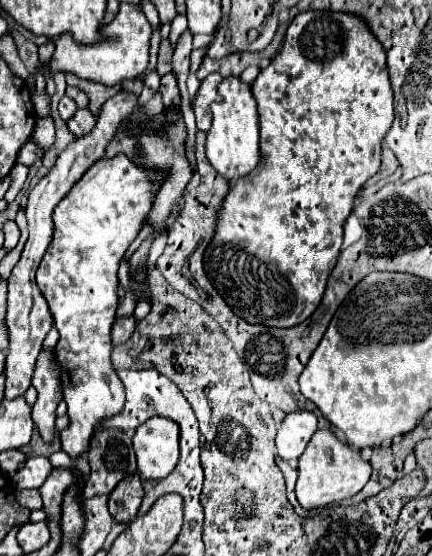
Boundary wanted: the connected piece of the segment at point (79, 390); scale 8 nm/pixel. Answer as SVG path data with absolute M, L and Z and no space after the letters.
M123 154L115 158L101 158L79 178L79 182L75 182L75 186L57 204L53 212L53 224L55 224L53 240L39 264L37 286L45 296L55 326L61 334L55 346L55 360L61 370L63 396L69 408L67 410L69 426L61 430L59 436L61 436L61 446L69 454L69 458L81 458L83 454L87 454L91 446L91 434L95 434L95 430L105 420L119 414L119 410L123 410L125 406L123 382L119 380L115 368L111 366L111 324L117 310L117 268L121 256L125 254L129 244L137 238L139 230L143 228L145 216L151 208L157 190L157 184L149 182L151 178L153 174L149 174L143 168L137 168Z

